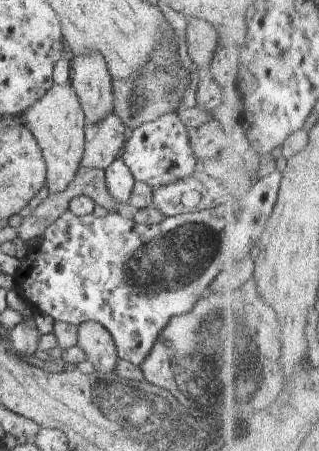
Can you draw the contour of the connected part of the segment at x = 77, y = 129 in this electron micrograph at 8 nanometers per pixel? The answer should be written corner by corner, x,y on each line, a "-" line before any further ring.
70,82
64,85
54,83
38,101
35,101
24,112
26,112
27,119
24,124
30,125
30,131
36,138
47,167
45,186
48,187
50,194
62,193
75,178
85,153
85,113
83,112
79,97

